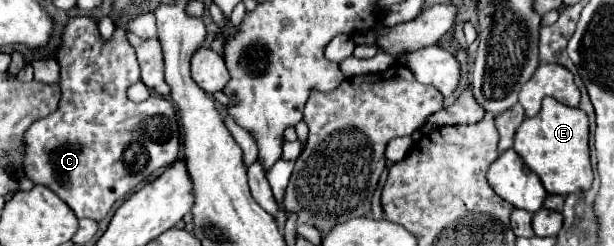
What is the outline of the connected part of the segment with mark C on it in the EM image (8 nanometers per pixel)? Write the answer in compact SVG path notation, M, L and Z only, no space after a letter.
M74 17L74 19L68 21L62 39L64 39L64 43L62 43L62 49L58 51L60 87L62 87L60 109L54 111L52 115L48 115L48 117L36 121L36 123L30 125L30 129L26 131L26 135L24 135L24 175L26 175L32 183L40 183L40 185L50 187L50 189L76 213L78 219L90 217L90 219L94 219L94 221L102 221L102 219L106 217L106 213L112 209L112 205L114 205L118 199L124 199L136 185L140 185L142 181L146 181L156 169L168 167L168 165L172 165L172 163L176 161L178 151L180 151L180 125L178 125L178 119L176 119L176 109L174 109L174 105L172 105L168 99L150 97L148 101L136 105L136 103L132 103L132 101L126 97L126 87L140 80L140 67L135 50L132 49L132 45L128 43L126 31L124 31L122 27L116 27L116 33L114 33L114 37L112 37L108 43L102 43L100 33L98 33L98 27L96 27L96 21L94 21L92 17Z

